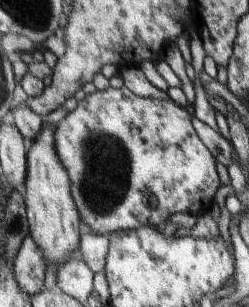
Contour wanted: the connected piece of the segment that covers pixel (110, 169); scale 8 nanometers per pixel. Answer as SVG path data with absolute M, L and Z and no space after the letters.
M129 87L112 88L104 91L96 90L94 93L80 97L74 111L68 112L66 117L55 129L57 154L61 162L65 164L73 179L73 196L77 200L78 211L81 211L83 223L87 224L98 235L109 235L119 230L135 230L142 226L162 226L174 213L186 213L190 216L198 216L207 212L213 203L216 190L221 186L216 172L215 158L208 147L200 140L192 126L192 116L185 107L173 102L171 99L159 100L156 98L143 98L130 91Z

